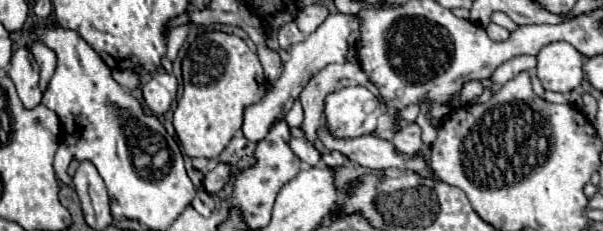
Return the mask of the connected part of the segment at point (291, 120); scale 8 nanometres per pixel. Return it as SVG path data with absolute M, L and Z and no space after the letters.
M294 100L294 106L292 106L292 110L284 116L284 120L288 122L288 126L298 126L298 124L302 124L302 106L300 106L300 100Z

